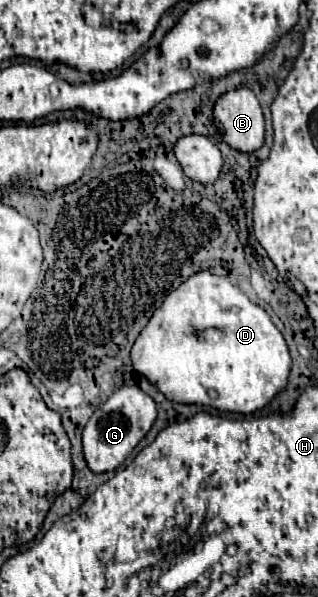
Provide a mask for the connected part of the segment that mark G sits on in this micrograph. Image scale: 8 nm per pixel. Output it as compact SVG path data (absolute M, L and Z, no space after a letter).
M123 386L111 394L111 398L93 412L87 426L83 428L83 454L89 470L99 474L119 468L139 444L139 440L149 432L155 416L157 408L153 398L147 396L139 386Z

